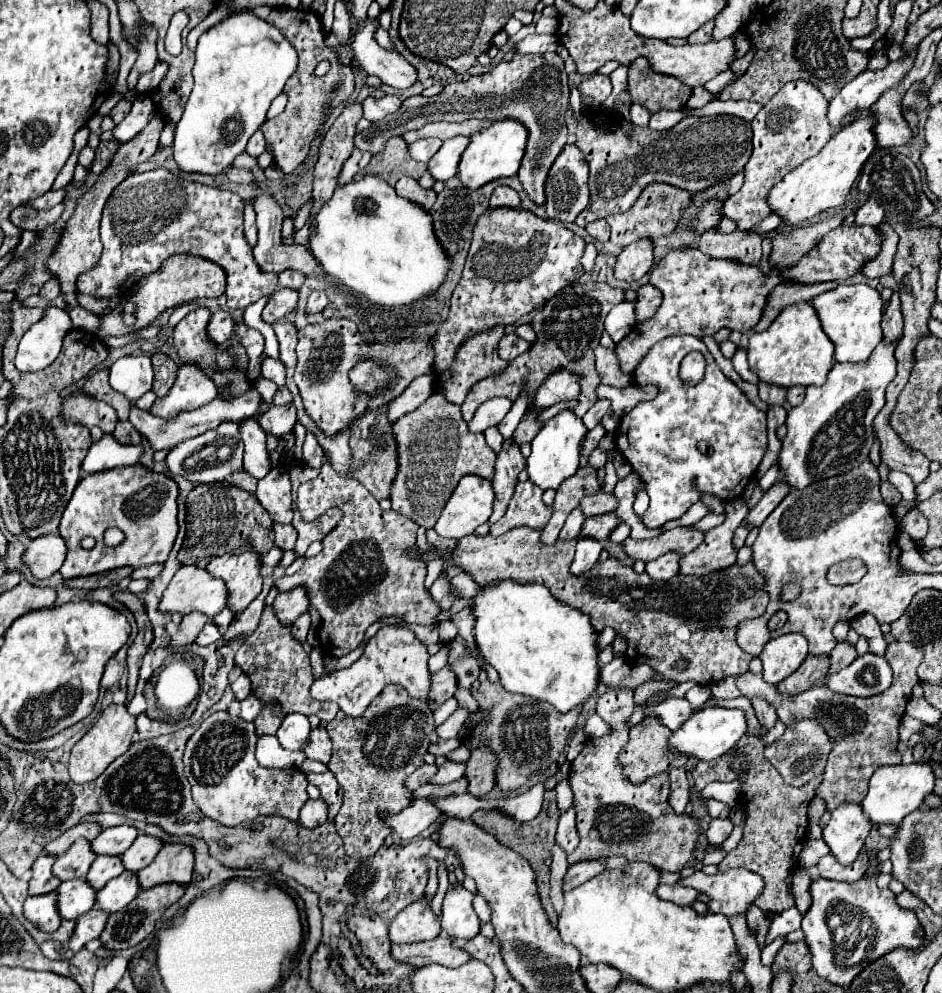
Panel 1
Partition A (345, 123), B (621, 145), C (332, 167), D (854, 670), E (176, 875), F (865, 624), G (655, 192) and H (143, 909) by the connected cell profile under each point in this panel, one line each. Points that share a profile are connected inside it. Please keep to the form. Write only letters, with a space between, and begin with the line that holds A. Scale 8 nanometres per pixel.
A C
B
D
E
F
G
H

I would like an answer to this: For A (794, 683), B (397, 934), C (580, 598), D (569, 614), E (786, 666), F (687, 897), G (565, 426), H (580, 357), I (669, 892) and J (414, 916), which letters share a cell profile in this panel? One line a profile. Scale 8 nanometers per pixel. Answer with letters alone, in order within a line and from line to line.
A
B J
C
D
E
F I
G
H

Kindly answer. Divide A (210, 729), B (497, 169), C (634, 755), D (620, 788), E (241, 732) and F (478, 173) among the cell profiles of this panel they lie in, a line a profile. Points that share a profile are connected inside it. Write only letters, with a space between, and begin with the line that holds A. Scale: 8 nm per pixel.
A E
B F
C
D

